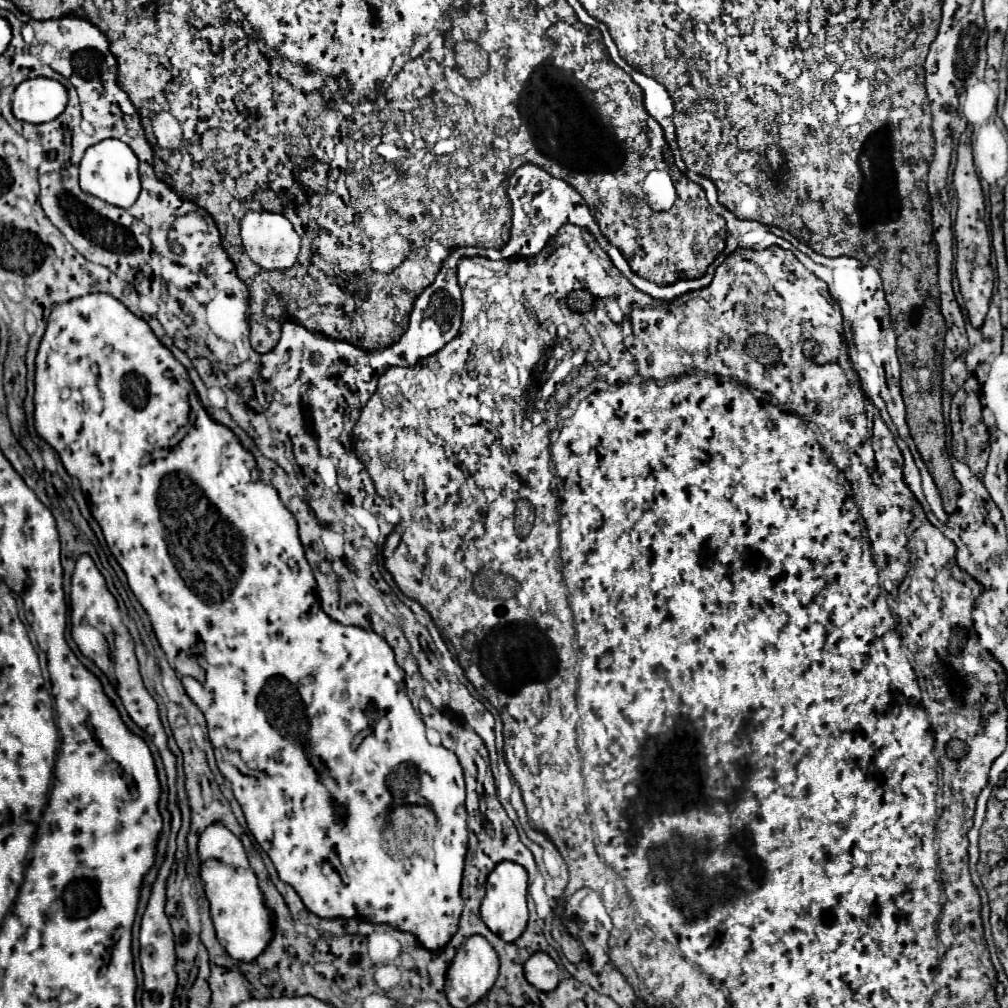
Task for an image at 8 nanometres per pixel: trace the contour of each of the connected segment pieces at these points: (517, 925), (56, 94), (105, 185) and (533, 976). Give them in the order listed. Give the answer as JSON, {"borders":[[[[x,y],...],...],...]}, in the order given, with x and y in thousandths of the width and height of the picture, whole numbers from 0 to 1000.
{"borders":[[[[496,854],[490,864],[484,868],[482,874],[482,890],[478,894],[478,914],[482,920],[498,930],[500,934],[510,934],[522,922],[524,914],[524,900],[522,900],[522,886],[524,886],[524,866],[518,858],[510,854]]],[[[36,76],[20,82],[12,94],[12,112],[26,122],[56,118],[67,102],[67,90],[60,80]]],[[[103,138],[103,140],[87,146],[83,152],[83,158],[79,162],[79,186],[85,191],[89,191],[109,203],[115,203],[121,207],[131,205],[139,193],[137,156],[119,138]]],[[[534,943],[520,955],[522,971],[536,983],[548,983],[556,975],[554,957],[546,951],[544,945]]]]}

